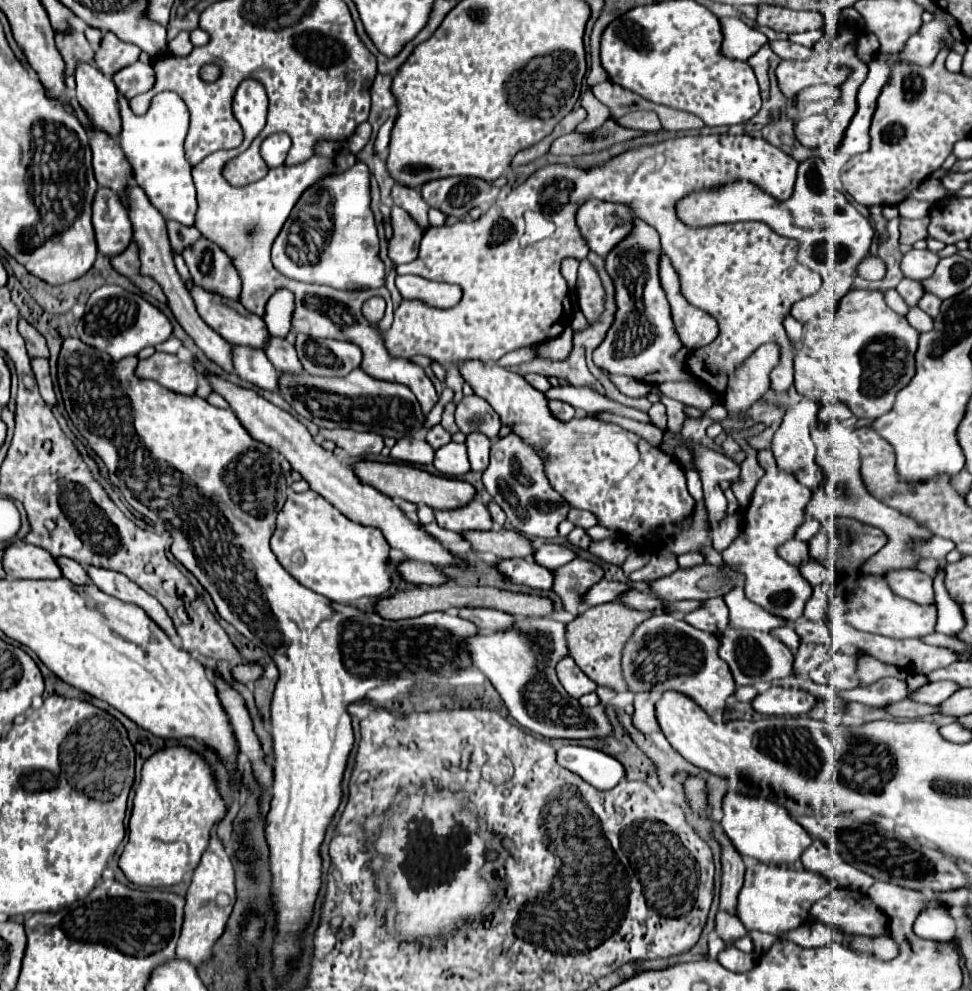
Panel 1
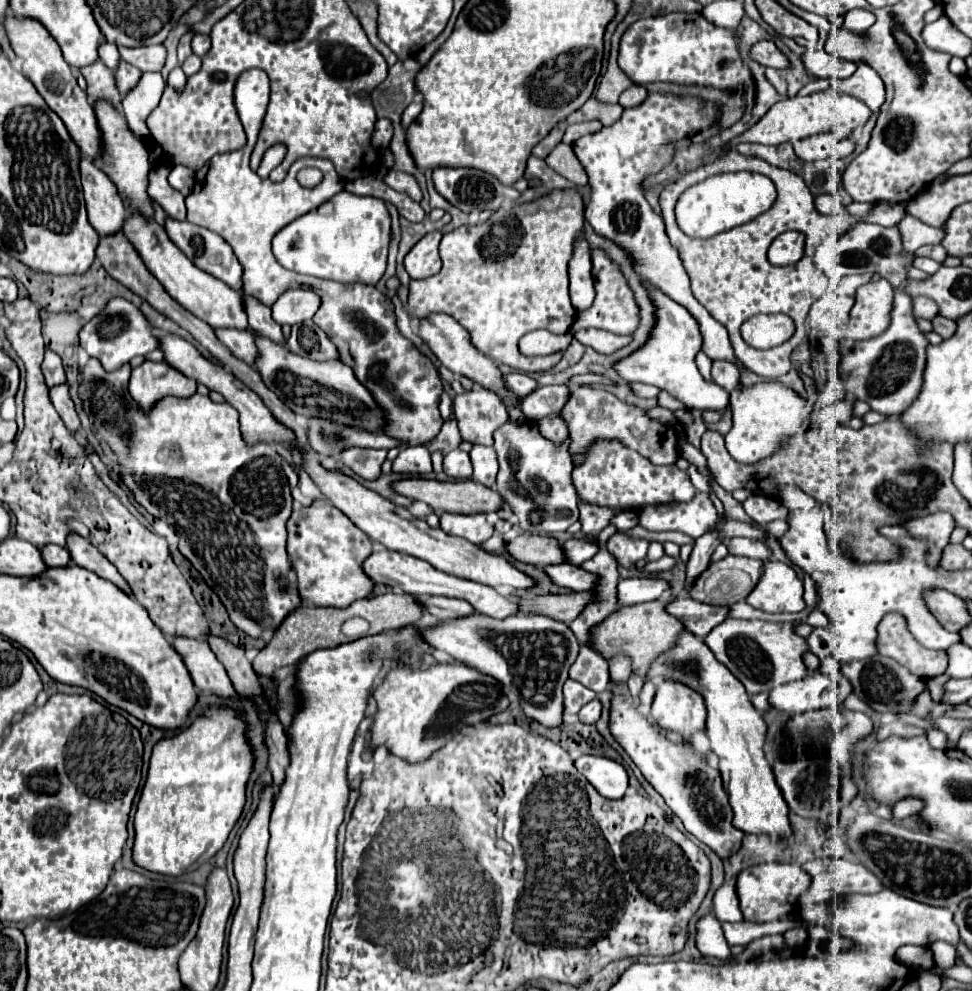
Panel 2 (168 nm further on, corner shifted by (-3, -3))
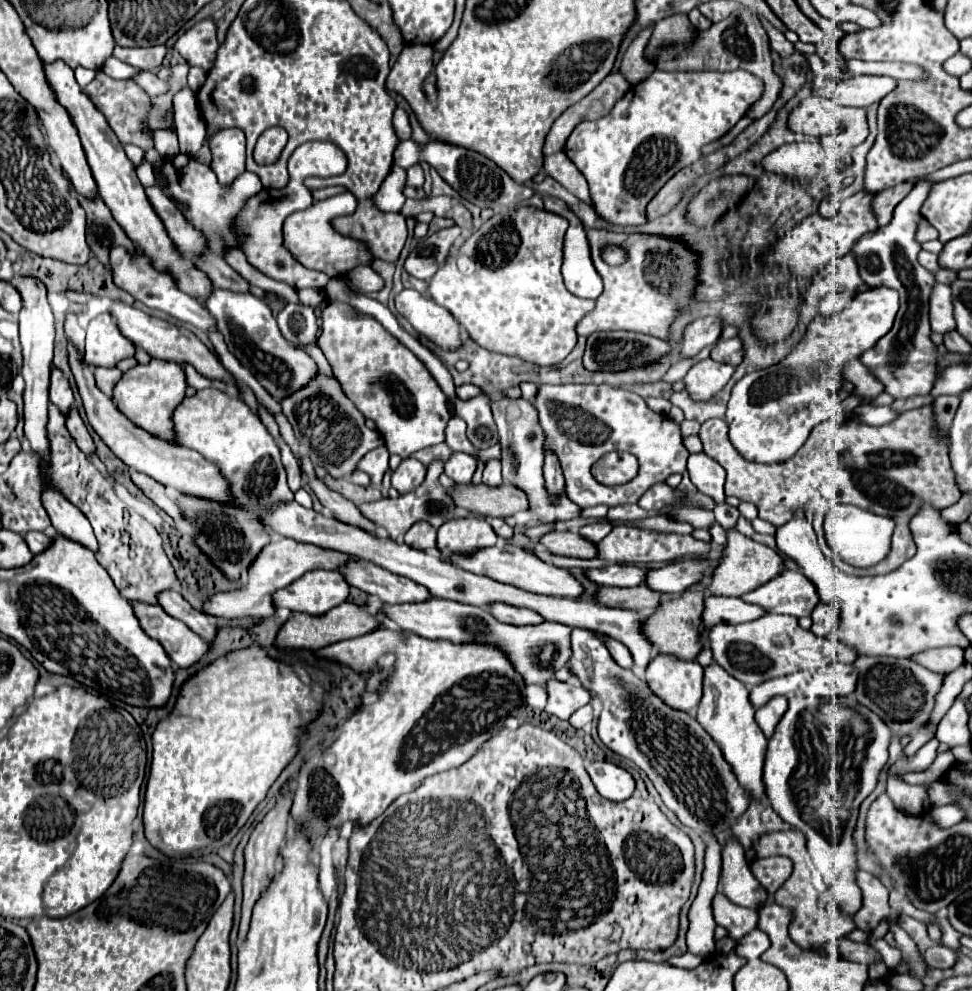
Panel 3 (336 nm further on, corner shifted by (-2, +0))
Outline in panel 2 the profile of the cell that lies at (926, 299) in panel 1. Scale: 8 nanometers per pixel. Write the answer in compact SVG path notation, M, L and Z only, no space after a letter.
M936 316L936 318L932 320L932 324L934 324L934 332L940 334L944 340L950 338L950 336L956 332L956 322L952 322L952 320L944 318L944 316Z

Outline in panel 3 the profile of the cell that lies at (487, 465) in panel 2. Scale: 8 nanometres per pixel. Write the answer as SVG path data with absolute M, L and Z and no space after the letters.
M489 459L489 461L485 463L483 483L485 483L485 485L493 485L493 487L497 487L497 485L503 483L503 481L501 481L501 463L499 463L499 459Z

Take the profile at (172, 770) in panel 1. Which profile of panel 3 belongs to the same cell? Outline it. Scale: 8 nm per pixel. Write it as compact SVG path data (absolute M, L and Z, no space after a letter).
M257 645L241 649L241 651L235 651L235 653L229 653L229 655L221 657L221 659L217 659L207 669L199 671L195 677L191 677L181 687L175 711L167 719L163 719L157 725L155 733L153 733L153 759L151 759L149 781L147 781L147 791L145 791L145 807L143 807L143 825L145 825L145 837L147 837L147 841L157 851L161 851L165 857L171 857L171 859L189 857L189 855L193 855L199 849L207 849L207 847L219 849L219 847L227 845L235 837L235 833L245 825L245 821L249 819L249 815L253 813L253 809L259 805L259 801L265 799L267 789L279 777L279 773L283 771L283 767L293 759L293 755L297 751L295 745L297 745L297 737L301 733L301 727L305 723L309 723L311 719L315 719L317 711L319 711L319 703L311 697L311 687L305 685L289 665L285 665L281 661L269 659L265 655L265 651L261 647L257 647Z

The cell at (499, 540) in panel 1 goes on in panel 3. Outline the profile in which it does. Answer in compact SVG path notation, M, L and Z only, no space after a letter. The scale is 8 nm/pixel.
M551 531L541 537L541 545L553 553L553 555L565 555L565 557L579 557L579 559L593 559L597 547L593 543L587 543L577 533L571 531Z

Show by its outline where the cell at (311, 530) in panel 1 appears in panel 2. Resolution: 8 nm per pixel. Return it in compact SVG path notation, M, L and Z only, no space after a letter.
M318 498L308 508L296 508L288 520L288 556L296 572L302 602L320 608L346 608L372 592L372 580L362 572L362 562L372 554L370 538L330 502Z

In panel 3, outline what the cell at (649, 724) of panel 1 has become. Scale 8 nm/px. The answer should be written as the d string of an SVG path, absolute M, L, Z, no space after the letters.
M609 639L609 641L607 641L607 647L609 647L613 659L615 659L623 669L631 669L631 667L633 667L631 653L627 651L627 647L625 647L623 643L619 643L619 641L615 641L615 639Z

